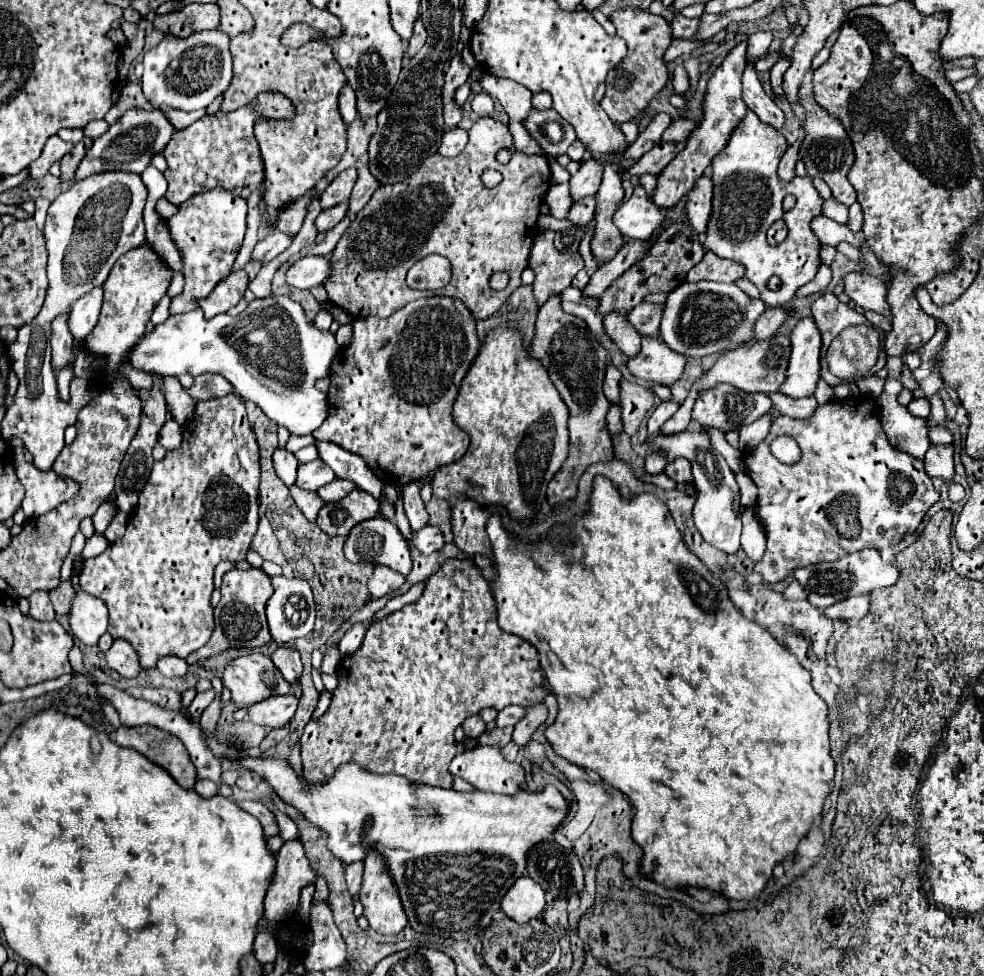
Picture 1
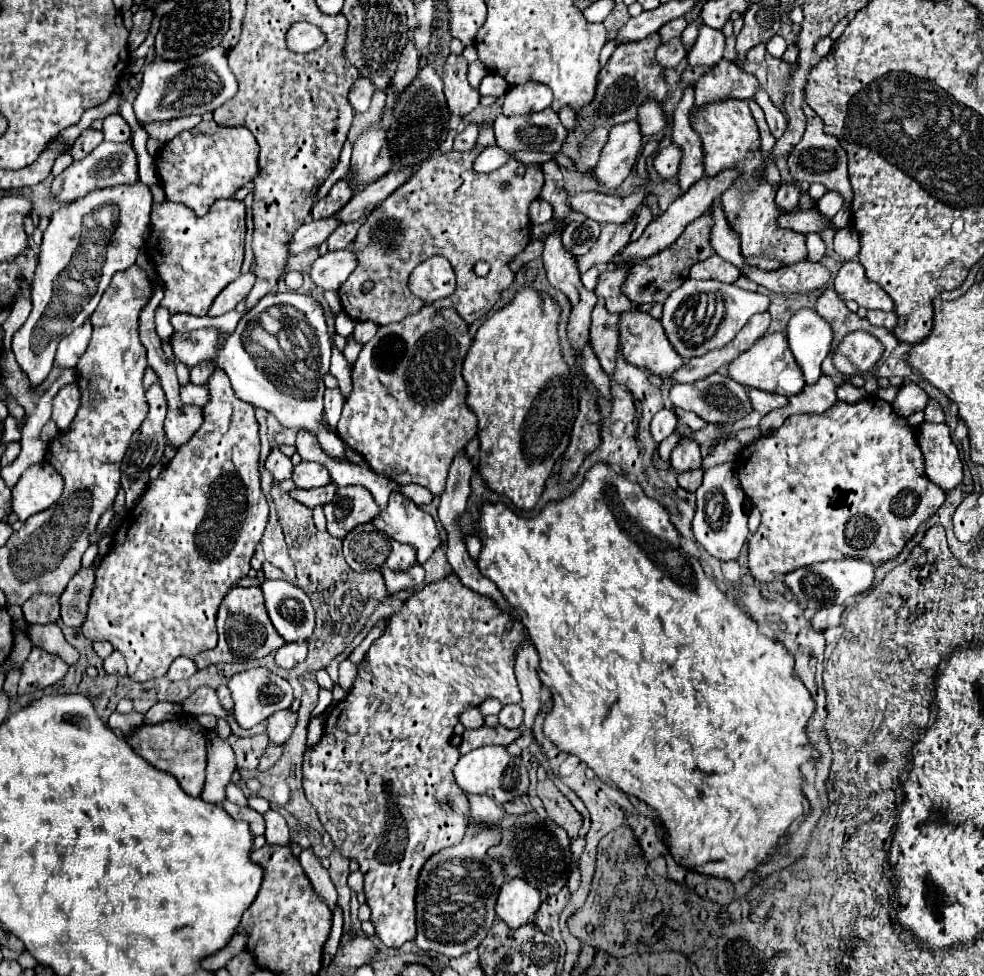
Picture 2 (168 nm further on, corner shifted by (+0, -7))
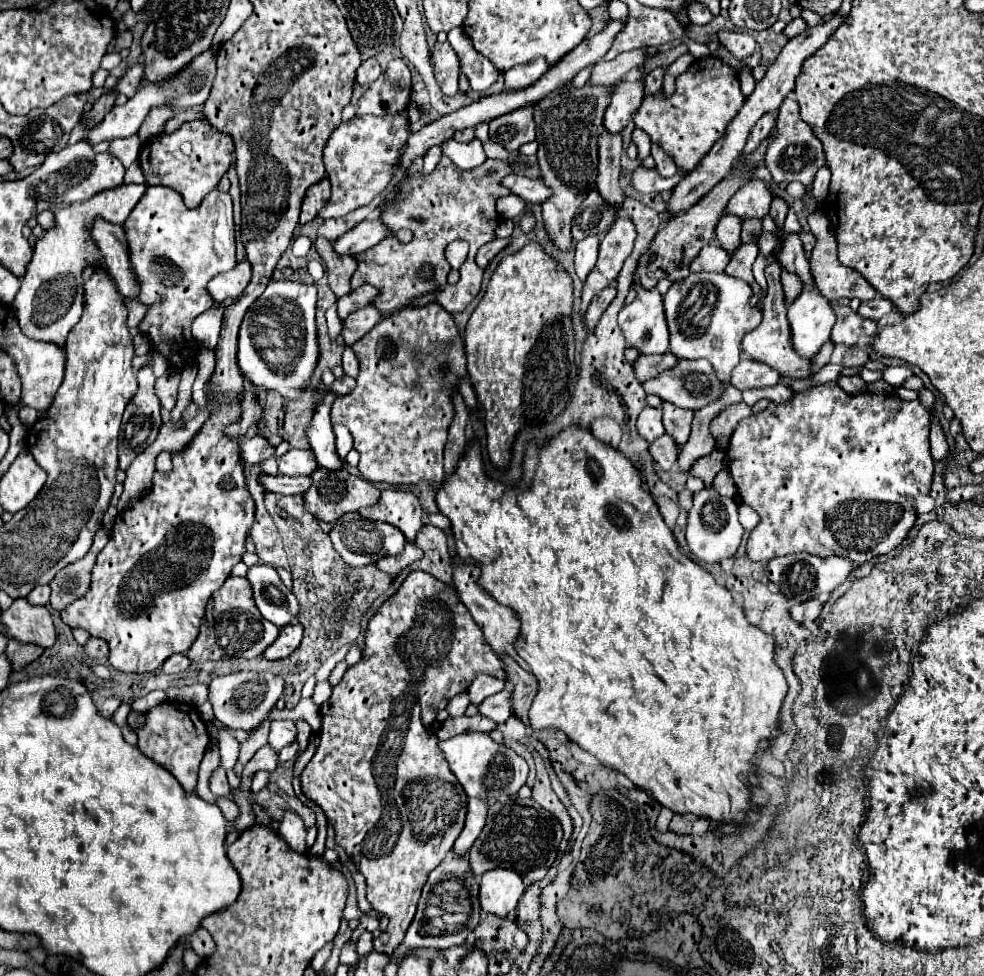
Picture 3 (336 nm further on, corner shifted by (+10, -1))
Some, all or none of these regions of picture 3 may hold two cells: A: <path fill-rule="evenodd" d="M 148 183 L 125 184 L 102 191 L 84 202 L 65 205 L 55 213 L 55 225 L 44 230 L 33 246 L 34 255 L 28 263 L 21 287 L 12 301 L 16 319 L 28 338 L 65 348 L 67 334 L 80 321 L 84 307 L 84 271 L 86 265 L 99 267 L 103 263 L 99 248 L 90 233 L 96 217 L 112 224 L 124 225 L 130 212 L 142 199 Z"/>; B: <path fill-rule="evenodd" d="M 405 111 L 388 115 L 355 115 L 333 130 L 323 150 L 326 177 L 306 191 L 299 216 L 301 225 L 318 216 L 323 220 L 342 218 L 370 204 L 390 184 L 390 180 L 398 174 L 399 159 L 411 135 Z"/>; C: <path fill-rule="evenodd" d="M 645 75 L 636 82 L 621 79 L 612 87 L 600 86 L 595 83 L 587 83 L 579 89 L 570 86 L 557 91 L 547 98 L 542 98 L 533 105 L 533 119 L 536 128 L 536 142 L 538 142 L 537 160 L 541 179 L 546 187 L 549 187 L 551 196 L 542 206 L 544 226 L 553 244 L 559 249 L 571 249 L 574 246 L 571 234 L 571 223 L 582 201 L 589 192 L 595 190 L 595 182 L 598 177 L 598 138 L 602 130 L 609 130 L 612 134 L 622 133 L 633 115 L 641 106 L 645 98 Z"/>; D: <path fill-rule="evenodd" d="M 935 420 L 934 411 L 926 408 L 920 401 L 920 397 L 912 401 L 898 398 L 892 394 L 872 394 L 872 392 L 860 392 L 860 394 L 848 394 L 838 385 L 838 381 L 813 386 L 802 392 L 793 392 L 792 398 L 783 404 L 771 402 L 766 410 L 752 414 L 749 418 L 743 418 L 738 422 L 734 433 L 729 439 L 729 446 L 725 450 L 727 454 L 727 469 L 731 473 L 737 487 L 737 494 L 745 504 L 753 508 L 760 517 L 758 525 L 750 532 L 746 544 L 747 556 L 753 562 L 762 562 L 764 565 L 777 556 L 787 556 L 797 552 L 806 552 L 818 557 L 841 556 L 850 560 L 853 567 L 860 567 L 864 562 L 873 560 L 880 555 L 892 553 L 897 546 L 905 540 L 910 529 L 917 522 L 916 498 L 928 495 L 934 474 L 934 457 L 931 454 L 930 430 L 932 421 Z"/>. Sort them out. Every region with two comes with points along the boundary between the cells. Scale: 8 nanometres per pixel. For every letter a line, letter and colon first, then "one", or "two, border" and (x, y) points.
A: one
B: two, border (326, 177), (330, 183), (330, 194), (317, 212), (318, 215)
C: two, border (612, 87), (609, 103), (603, 114), (602, 125), (605, 128)
D: one

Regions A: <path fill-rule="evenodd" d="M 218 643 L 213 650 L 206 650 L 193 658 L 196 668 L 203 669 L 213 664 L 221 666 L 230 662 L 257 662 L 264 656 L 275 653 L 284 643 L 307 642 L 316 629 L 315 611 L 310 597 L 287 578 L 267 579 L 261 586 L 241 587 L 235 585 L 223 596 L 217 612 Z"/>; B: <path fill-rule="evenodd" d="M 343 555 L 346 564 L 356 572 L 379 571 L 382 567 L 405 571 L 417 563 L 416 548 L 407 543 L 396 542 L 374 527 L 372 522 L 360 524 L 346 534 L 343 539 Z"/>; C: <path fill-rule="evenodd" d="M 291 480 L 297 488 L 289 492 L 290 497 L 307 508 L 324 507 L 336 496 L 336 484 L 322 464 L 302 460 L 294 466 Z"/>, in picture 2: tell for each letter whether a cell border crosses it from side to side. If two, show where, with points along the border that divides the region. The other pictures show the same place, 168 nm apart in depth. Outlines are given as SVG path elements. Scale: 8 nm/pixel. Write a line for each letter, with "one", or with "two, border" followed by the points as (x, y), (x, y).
A: two, border (261, 586), (260, 589), (267, 616), (285, 642)
B: one
C: two, border (332, 483), (308, 489), (297, 488)

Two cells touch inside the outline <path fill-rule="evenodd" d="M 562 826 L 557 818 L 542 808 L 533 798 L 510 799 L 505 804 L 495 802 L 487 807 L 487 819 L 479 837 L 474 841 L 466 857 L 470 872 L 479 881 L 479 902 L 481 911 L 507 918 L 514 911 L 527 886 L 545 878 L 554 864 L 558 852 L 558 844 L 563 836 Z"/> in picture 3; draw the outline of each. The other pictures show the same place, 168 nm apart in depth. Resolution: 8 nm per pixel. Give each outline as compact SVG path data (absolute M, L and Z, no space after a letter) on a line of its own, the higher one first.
M533 798L510 799L505 804L496 801L487 807L485 825L468 851L467 864L476 879L481 878L485 872L503 868L514 870L522 877L526 887L531 886L545 878L554 864L562 834L559 820Z
M503 868L485 872L478 881L481 911L499 918L514 911L527 888L517 872Z

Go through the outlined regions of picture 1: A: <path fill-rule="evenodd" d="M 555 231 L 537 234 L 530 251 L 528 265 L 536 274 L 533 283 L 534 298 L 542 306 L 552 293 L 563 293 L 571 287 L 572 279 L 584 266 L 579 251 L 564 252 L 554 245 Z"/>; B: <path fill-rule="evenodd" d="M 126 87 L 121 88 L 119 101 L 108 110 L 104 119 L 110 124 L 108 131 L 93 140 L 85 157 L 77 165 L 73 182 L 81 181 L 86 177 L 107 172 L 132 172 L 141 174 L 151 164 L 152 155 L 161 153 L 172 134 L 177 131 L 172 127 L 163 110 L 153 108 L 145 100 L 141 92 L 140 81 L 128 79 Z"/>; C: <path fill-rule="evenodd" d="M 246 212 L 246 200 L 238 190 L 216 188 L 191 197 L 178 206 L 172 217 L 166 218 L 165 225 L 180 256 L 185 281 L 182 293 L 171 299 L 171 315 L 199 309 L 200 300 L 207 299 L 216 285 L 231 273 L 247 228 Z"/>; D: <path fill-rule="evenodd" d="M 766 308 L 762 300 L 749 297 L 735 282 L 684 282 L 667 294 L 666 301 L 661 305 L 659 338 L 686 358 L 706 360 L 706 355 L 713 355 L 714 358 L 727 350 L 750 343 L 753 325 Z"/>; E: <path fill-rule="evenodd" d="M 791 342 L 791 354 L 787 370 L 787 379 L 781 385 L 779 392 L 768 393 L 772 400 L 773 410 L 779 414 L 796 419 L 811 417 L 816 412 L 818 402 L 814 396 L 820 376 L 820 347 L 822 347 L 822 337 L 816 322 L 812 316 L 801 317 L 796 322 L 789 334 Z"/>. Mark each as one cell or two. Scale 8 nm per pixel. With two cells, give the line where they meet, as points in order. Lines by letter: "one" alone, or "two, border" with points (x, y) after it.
A: one
B: two, border (153, 109), (130, 108), (110, 125)
C: one
D: one
E: two, border (779, 392), (796, 398), (812, 396)

